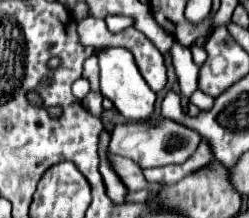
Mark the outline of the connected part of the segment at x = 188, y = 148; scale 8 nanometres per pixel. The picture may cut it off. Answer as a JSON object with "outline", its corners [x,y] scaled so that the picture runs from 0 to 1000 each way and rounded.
{"outline":[[[643,537],[627,555],[643,555],[643,564],[470,569],[442,610],[434,702],[530,729],[570,775],[683,757],[683,748],[739,748],[787,693],[787,665],[803,656],[803,619],[787,601],[771,601],[707,555],[659,546],[659,537]]]}

